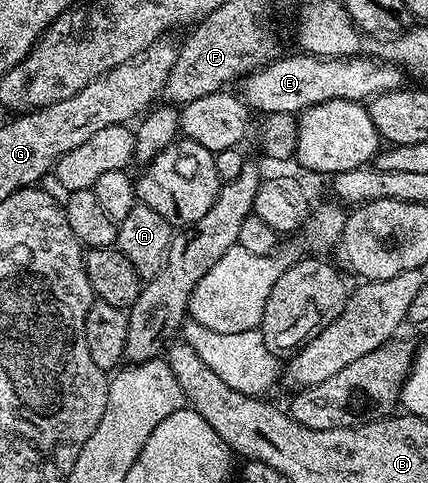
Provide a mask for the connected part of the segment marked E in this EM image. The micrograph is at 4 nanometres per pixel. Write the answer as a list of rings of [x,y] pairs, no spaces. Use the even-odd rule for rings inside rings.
[[[303,52],[297,55],[297,58],[278,57],[253,74],[246,75],[242,79],[244,103],[253,111],[260,110],[261,115],[296,116],[300,111],[326,100],[348,100],[364,104],[380,94],[401,89],[405,85],[401,67],[388,60],[375,62],[372,58],[364,58],[365,56],[318,58],[314,54]]]

